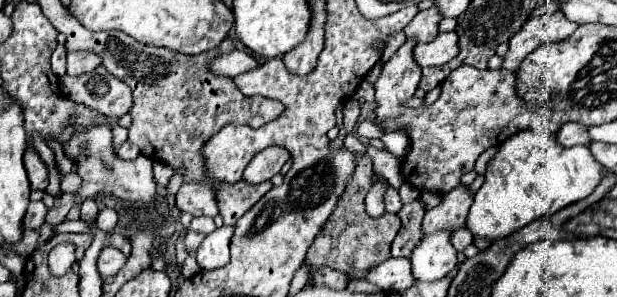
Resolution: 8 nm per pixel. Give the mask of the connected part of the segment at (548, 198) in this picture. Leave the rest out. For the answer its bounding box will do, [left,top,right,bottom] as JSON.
[465,129,601,241]

